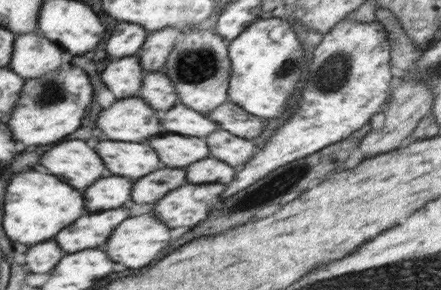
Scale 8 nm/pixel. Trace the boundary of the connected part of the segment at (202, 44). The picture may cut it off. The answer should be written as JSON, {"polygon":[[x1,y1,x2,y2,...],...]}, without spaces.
{"polygon":[[210,30,183,31,182,38,173,44,174,50,166,61,165,68,168,77,179,94,180,102,194,111,208,113,218,110,228,98,228,80,230,76,229,42]]}

